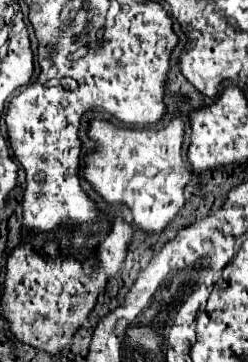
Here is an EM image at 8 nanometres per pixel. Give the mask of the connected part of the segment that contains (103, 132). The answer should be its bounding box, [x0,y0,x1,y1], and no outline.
[85,114,191,234]

